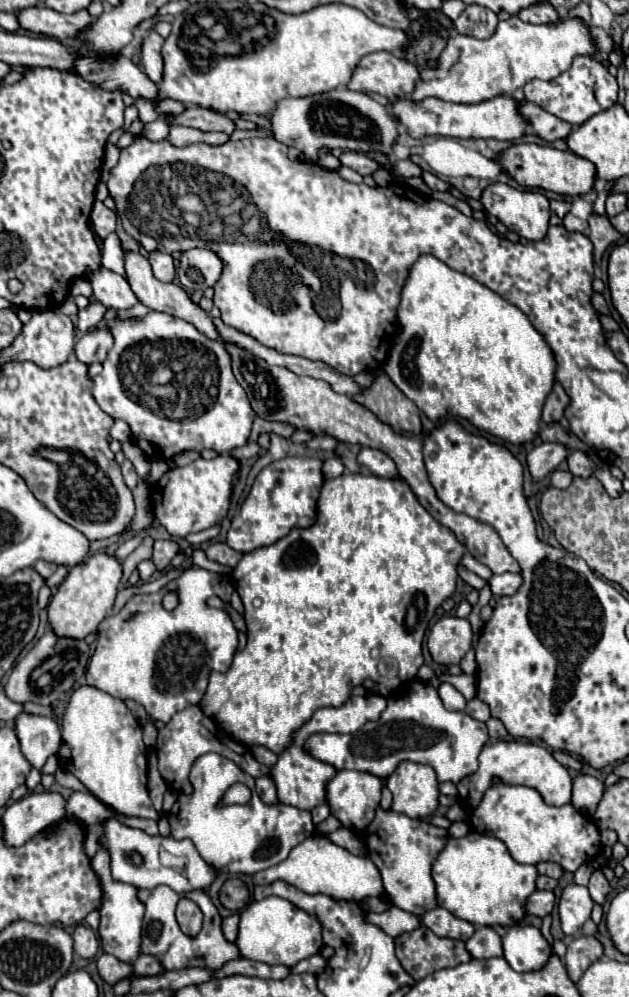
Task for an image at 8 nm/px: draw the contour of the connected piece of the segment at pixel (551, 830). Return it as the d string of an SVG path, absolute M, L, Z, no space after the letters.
M496 781L472 813L472 829L492 835L506 843L510 855L520 863L536 865L540 861L560 863L566 871L576 871L582 863L594 859L600 851L600 833L594 821L582 817L570 803L562 807L546 805L536 789L522 785L504 785Z

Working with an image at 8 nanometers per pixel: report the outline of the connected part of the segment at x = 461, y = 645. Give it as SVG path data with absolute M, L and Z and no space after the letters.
M446 615L434 623L428 635L428 651L438 665L460 663L472 647L472 629L466 619Z

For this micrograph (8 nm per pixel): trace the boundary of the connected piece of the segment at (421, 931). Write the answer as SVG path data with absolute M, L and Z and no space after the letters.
M424 925L398 935L394 941L398 961L402 963L404 971L410 973L416 981L424 979L432 971L456 967L472 959L472 955L464 947L464 941L438 937Z

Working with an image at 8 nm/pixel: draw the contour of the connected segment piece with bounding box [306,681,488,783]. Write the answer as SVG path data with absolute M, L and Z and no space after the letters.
M412 681L404 687L402 695L388 699L388 707L382 711L378 721L368 721L354 735L312 735L306 749L320 761L334 765L338 771L354 769L386 779L396 771L400 761L414 761L430 765L436 771L438 781L458 783L464 775L476 773L478 753L486 741L488 729L484 723L466 713L448 711L430 683Z

